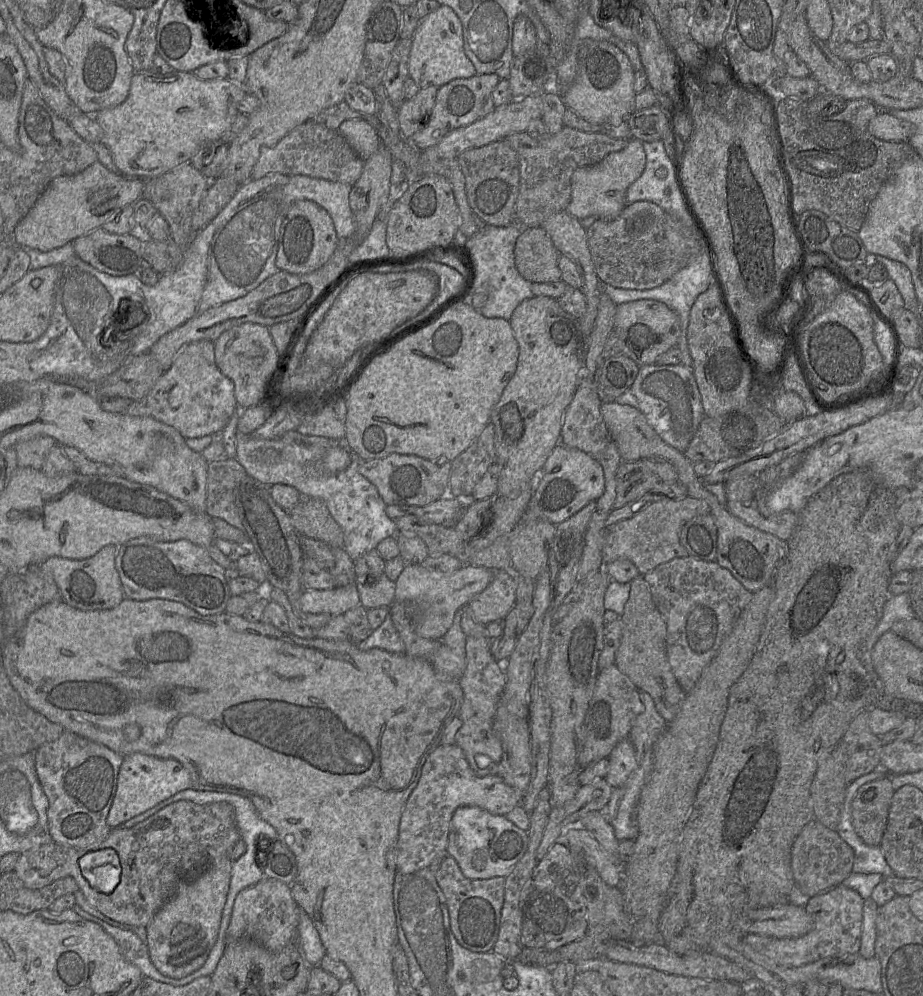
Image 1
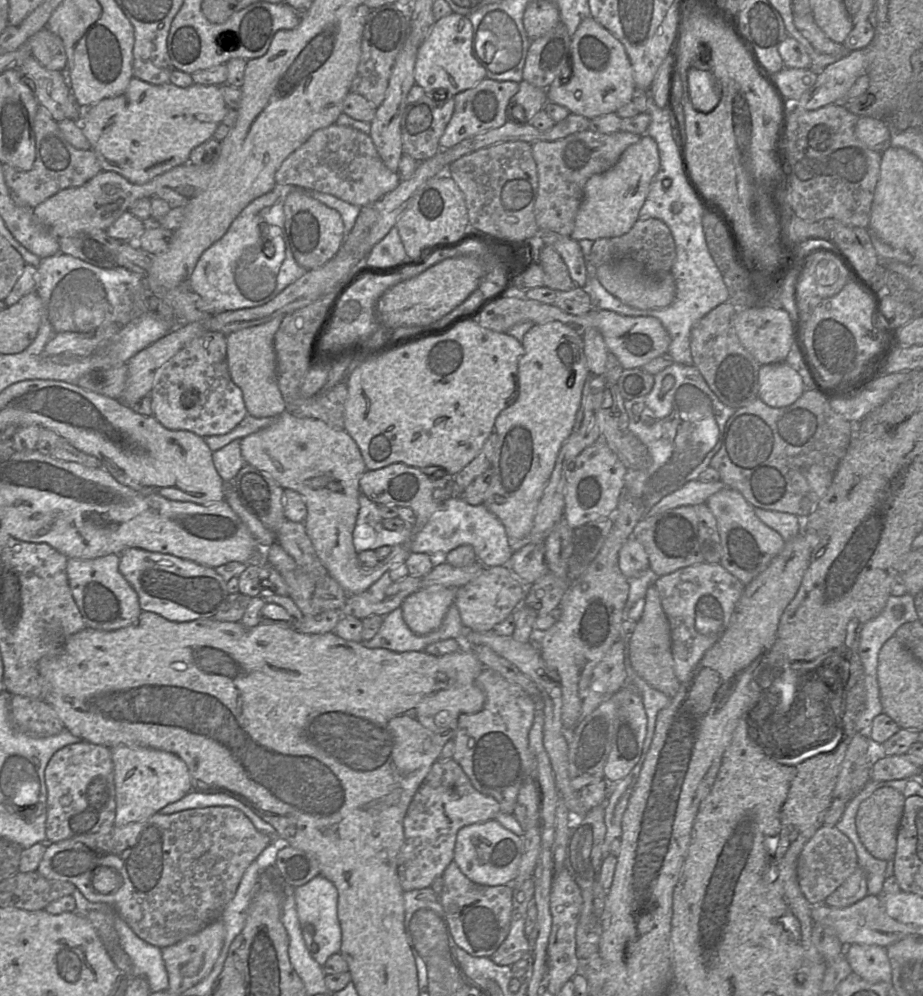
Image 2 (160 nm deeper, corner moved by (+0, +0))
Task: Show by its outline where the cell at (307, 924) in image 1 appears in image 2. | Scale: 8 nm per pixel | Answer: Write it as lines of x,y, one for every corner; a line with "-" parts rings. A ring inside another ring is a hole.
322,875
314,877
294,890
296,910
302,928
303,938
313,959
323,968
333,954
340,952
342,934
337,916
338,891
335,885
-
306,926
314,927
314,934
306,930

